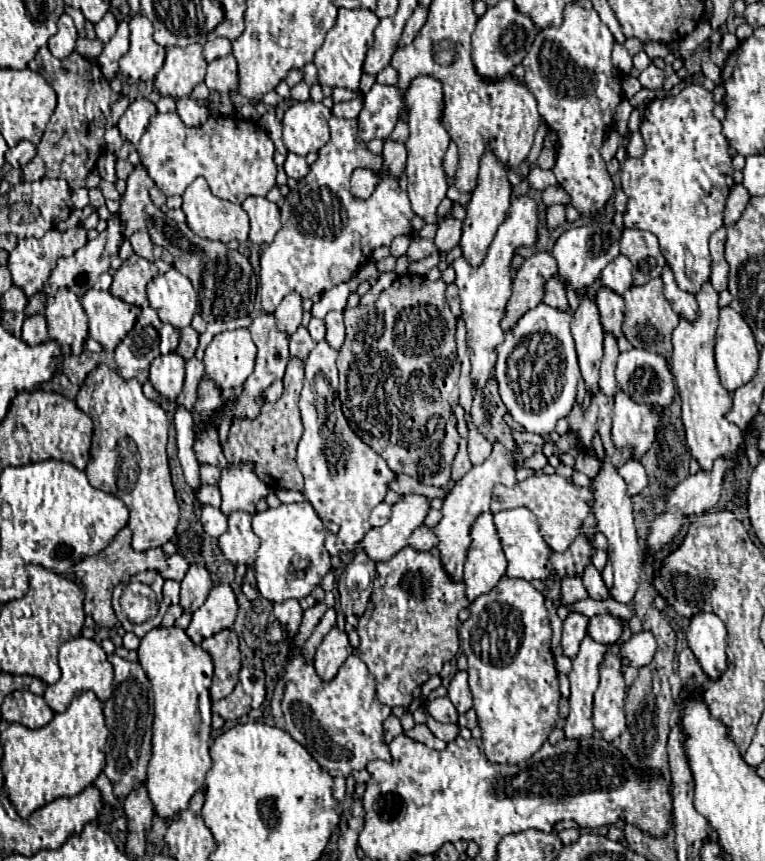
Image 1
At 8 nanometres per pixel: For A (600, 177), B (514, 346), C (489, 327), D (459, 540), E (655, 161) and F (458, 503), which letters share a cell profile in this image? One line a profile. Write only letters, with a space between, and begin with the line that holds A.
A
B
C
D F
E

